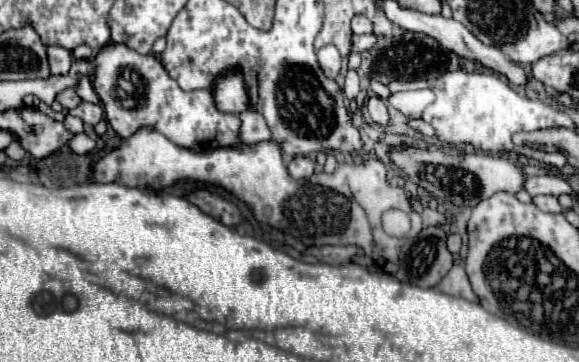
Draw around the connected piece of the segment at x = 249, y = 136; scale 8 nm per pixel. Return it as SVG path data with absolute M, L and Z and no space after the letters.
M245 110L239 114L241 118L241 138L243 142L247 144L259 144L259 142L265 142L271 138L271 132L265 124L265 118L255 112L255 110Z

